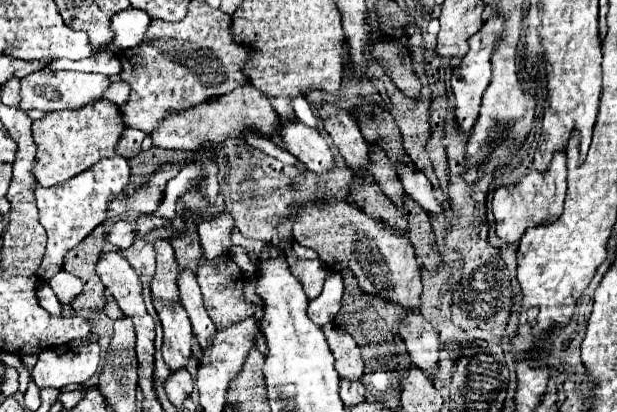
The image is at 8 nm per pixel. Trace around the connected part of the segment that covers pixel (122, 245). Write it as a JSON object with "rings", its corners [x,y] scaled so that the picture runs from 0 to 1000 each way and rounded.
{"rings":[[[203,532],[186,536],[186,541],[177,551],[177,561],[173,561],[173,585],[177,585],[180,595],[186,595],[190,604],[206,604],[206,600],[212,600],[216,585],[219,585],[219,551],[216,551],[216,541],[209,541],[209,536],[203,536]]]}

